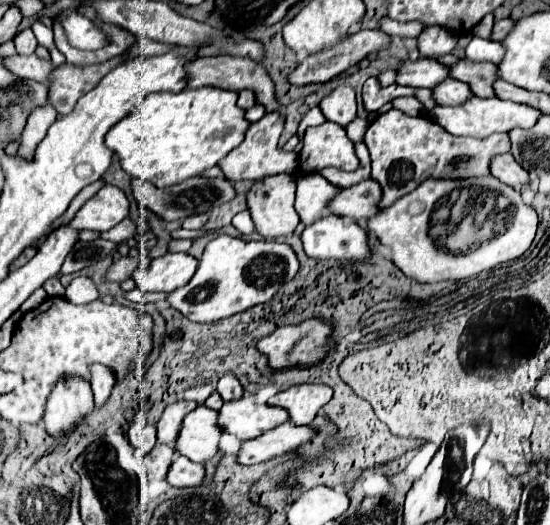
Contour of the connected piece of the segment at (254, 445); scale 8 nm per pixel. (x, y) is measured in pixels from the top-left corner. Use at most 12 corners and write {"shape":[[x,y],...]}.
{"shape":[[285,422],[243,442],[237,462],[251,466],[283,456],[315,430]]}

